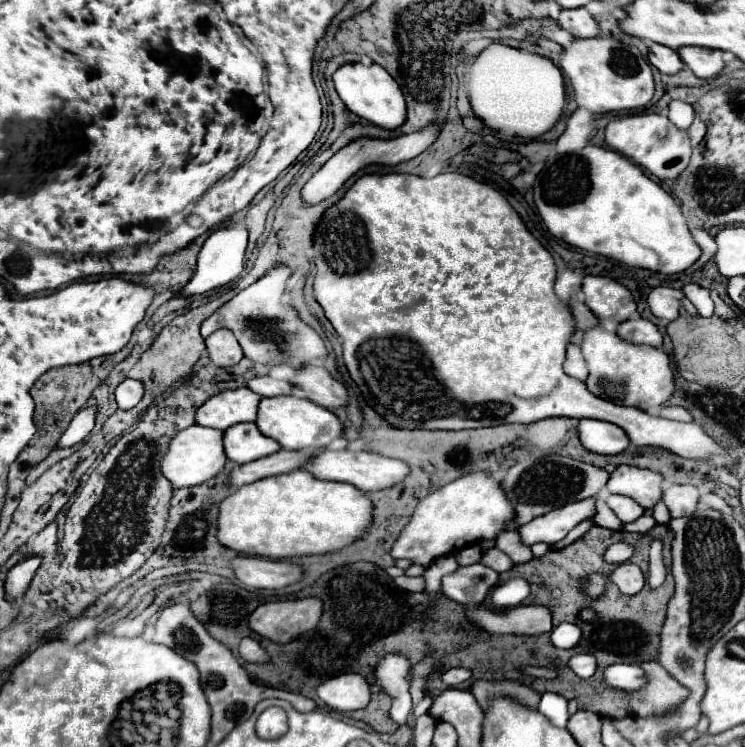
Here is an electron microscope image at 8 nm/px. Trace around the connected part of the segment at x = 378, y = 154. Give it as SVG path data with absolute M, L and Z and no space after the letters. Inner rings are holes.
M431 126L429 130L423 130L423 132L417 132L417 134L405 134L401 138L395 138L395 140L373 140L373 138L361 138L361 140L355 140L351 142L349 146L345 146L343 150L339 150L301 190L301 196L303 196L303 202L307 206L313 206L313 204L319 204L327 198L331 198L347 180L351 180L353 176L357 176L361 170L365 170L367 166L371 164L383 164L383 166L397 166L401 162L407 162L407 160L413 160L417 158L421 152L425 152L437 138L437 126Z

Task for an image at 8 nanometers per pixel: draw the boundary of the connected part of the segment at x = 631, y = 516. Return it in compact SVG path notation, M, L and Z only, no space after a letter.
M611 494L611 496L607 496L607 504L617 514L617 518L621 518L621 522L625 522L625 524L635 522L637 518L643 516L643 508L627 496L613 496Z

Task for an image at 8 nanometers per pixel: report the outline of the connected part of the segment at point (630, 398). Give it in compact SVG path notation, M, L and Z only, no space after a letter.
M595 326L585 332L581 352L589 368L589 378L585 384L589 392L603 400L649 410L667 402L669 394L673 394L673 370L669 356L661 348L633 346L621 342L621 338L617 338L613 332L607 332L603 326Z

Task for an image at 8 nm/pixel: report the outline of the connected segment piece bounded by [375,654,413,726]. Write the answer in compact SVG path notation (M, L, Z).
M387 654L387 658L383 658L381 664L375 670L377 684L385 692L389 692L389 696L393 698L393 716L391 716L391 720L397 726L407 724L407 716L413 708L411 694L409 694L409 682L405 680L407 672L409 672L407 658L405 656L395 656L395 654Z

